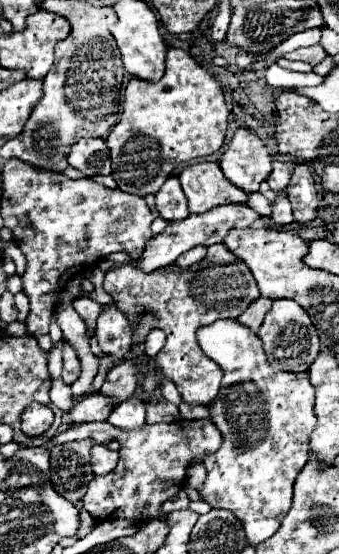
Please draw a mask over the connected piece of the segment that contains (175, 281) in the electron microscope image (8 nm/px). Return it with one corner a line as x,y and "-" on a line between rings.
222,243
212,245
212,257
208,257
208,267
200,271
186,271
176,267
174,263
168,267
160,267
152,273
144,273
134,261
110,269
104,277
104,291
112,295
112,299
122,307
128,315
128,321
134,323
136,315
144,311
156,313
160,319
160,329
166,333
166,345
158,353
156,367
174,381
178,393
184,403
210,405
218,395
222,369
210,357
206,357
196,341
196,329
216,319
232,317
236,319
252,299
258,299
256,281
246,267
244,261
234,257

